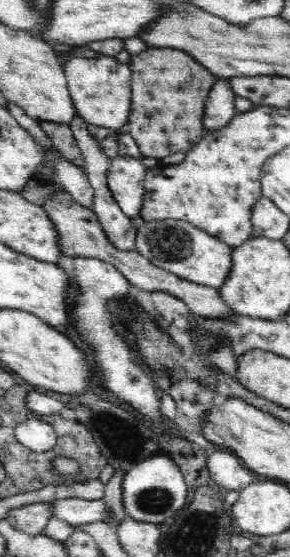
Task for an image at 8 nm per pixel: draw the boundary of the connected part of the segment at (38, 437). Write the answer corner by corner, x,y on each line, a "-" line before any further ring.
35,419
17,425
16,438
21,445
34,450
47,450
57,445
54,427

